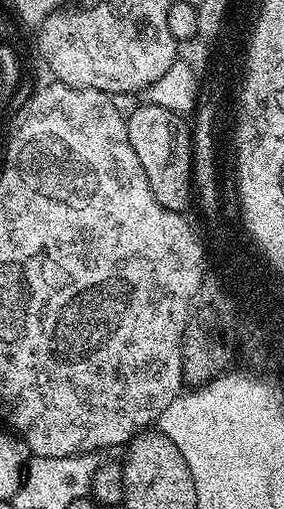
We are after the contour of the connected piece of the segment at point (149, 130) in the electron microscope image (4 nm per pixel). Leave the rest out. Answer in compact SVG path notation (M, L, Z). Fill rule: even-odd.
M143 102L134 113L126 116L128 142L148 174L148 186L156 194L156 202L173 212L185 213L192 201L191 172L193 170L193 146L191 144L191 125L185 115Z

